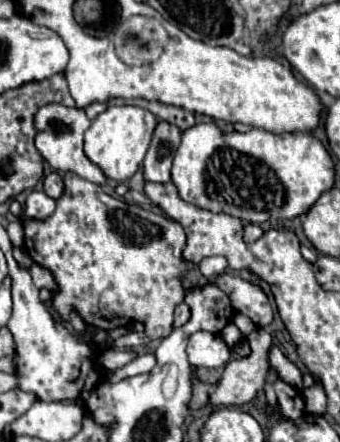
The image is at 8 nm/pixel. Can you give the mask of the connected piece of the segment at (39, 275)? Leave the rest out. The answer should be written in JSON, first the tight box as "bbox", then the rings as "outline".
{"bbox":[29,263,57,291],"outline":[[[33,263],[33,265],[29,267],[29,273],[31,273],[31,277],[33,277],[33,283],[35,283],[39,289],[43,289],[43,287],[49,289],[49,291],[55,291],[55,289],[57,289],[53,275],[51,275],[45,267]]]}

